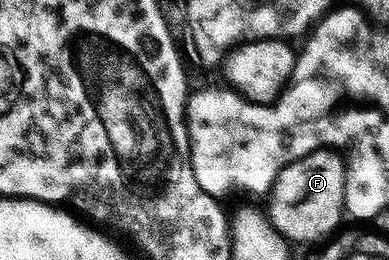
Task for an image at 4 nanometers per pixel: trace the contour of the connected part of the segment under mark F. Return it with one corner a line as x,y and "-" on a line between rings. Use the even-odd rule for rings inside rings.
331,147
317,148
315,152
306,154
301,160
295,160
293,164
287,164
280,169
279,178
273,184
270,199
267,201
269,204
268,208
266,207
266,215
285,240
289,242
297,240
300,244
306,243
307,240
323,241
341,227
340,219
344,216
344,192
349,191
348,169
345,157
343,159
336,152
339,151

